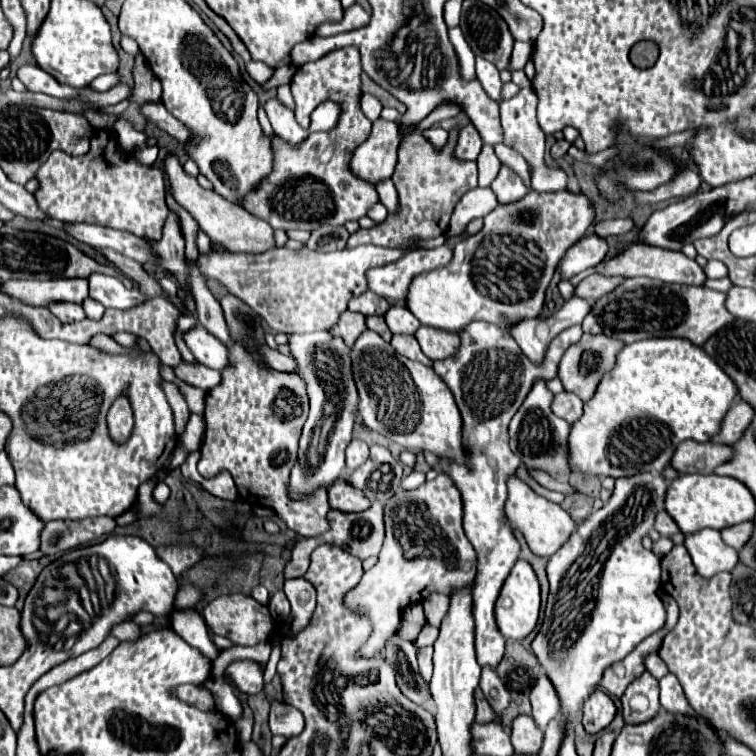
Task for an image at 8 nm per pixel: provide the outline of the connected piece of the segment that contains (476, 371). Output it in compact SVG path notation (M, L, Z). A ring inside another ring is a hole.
M473 322L461 336L459 352L443 362L433 362L433 370L453 390L455 402L463 416L463 442L471 454L471 470L457 466L447 458L441 458L437 472L445 472L459 486L463 496L463 528L479 554L477 578L473 586L473 618L475 618L475 650L481 666L497 666L505 650L505 638L495 622L495 602L503 588L505 578L515 566L521 546L513 536L513 530L505 518L503 504L507 500L507 478L515 474L521 460L509 448L509 422L523 404L533 380L537 376L555 378L561 356L565 350L583 336L581 326L571 326L559 332L545 356L545 368L535 368L529 358L521 352L517 342L505 336L497 326L485 322Z

